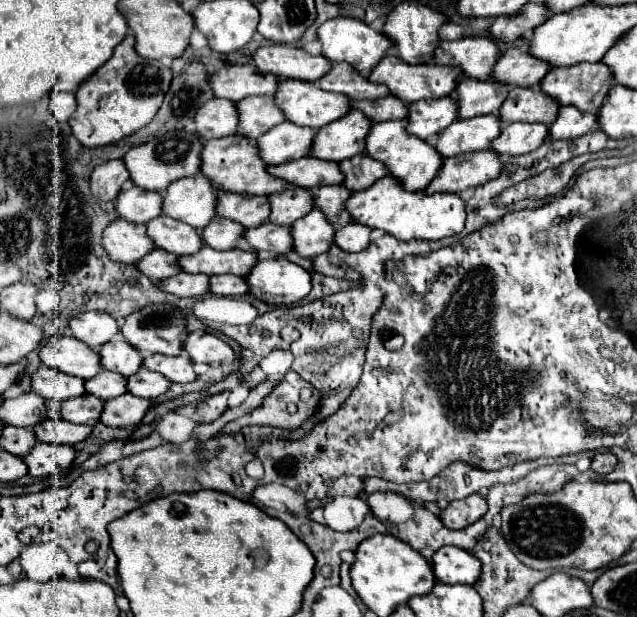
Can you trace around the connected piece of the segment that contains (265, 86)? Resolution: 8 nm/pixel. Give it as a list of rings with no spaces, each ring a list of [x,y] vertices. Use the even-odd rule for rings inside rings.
[[[234,64],[218,70],[210,78],[214,96],[238,102],[254,95],[274,95],[280,78],[274,74],[262,74],[252,64]]]

